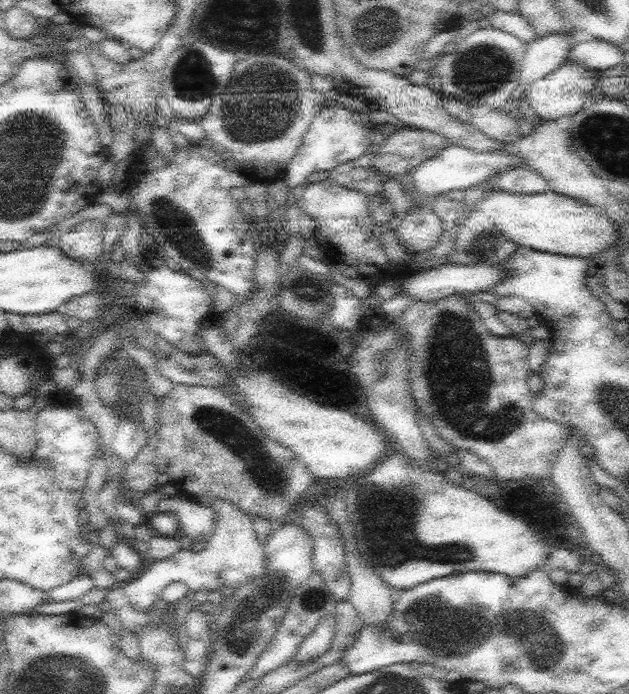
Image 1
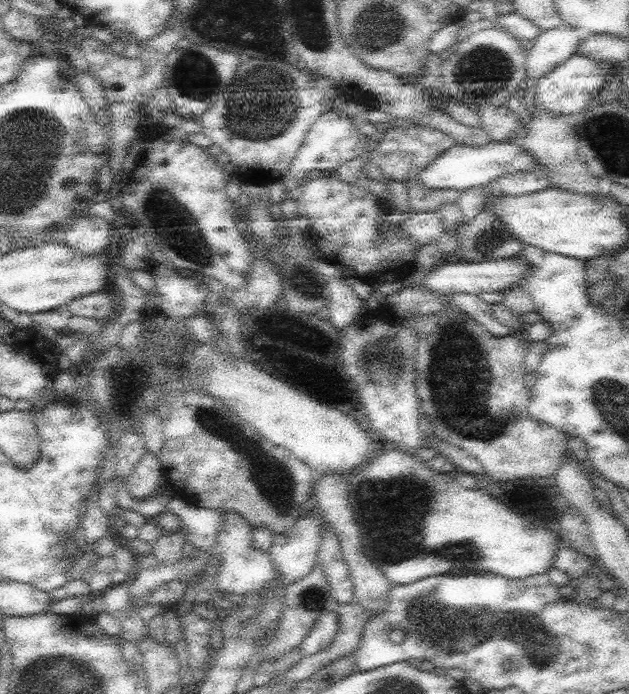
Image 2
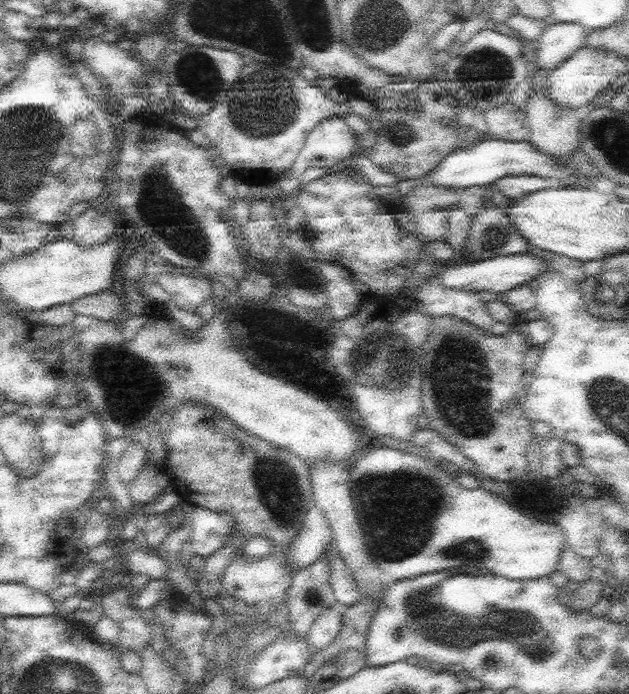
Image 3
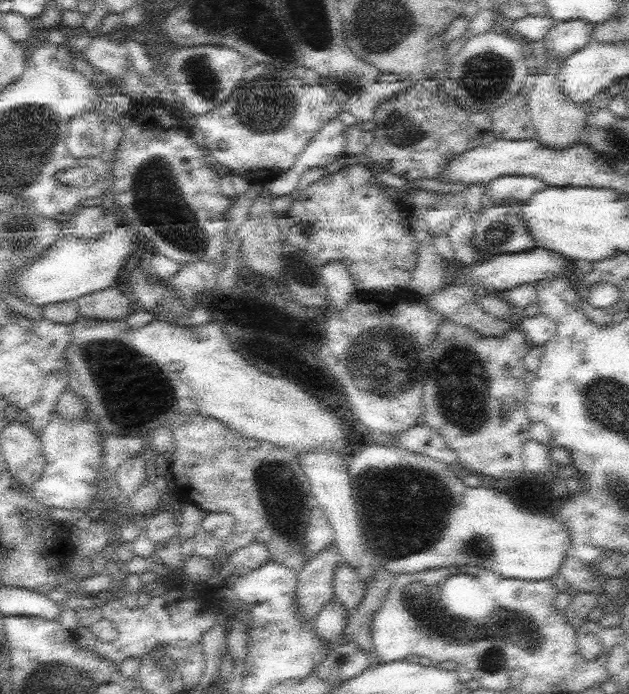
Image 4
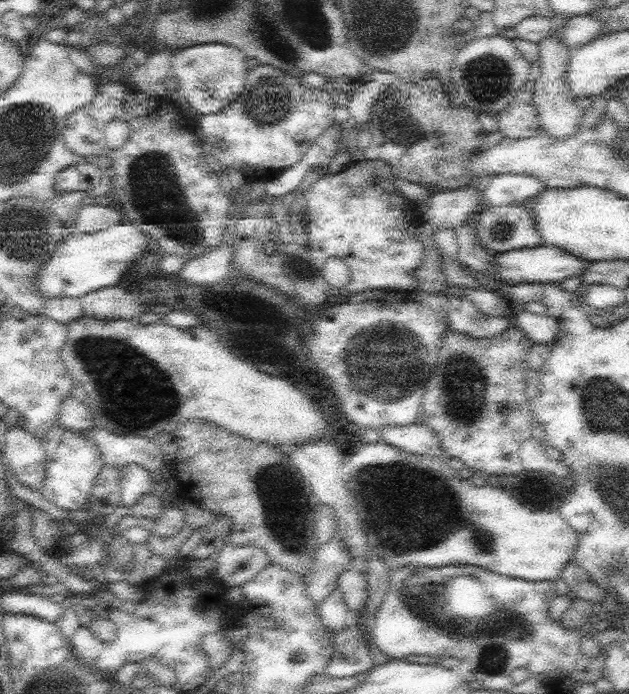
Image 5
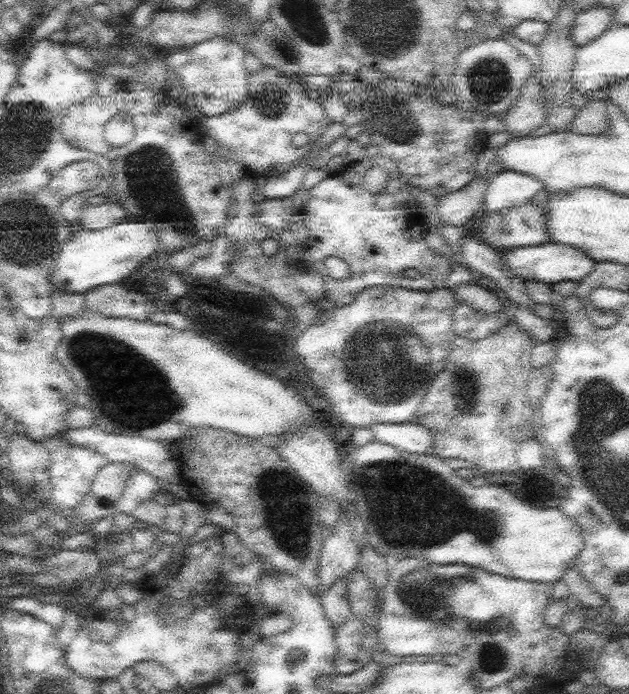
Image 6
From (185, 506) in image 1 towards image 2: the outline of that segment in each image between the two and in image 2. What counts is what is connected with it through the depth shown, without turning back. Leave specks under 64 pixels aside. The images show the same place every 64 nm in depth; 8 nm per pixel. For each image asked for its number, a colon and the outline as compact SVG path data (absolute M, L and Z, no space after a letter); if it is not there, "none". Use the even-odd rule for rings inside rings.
2: M175 494L163 508L165 512L175 512L181 518L183 534L187 540L193 542L195 552L207 552L215 544L215 536L223 524L223 512L213 508L195 506Z

